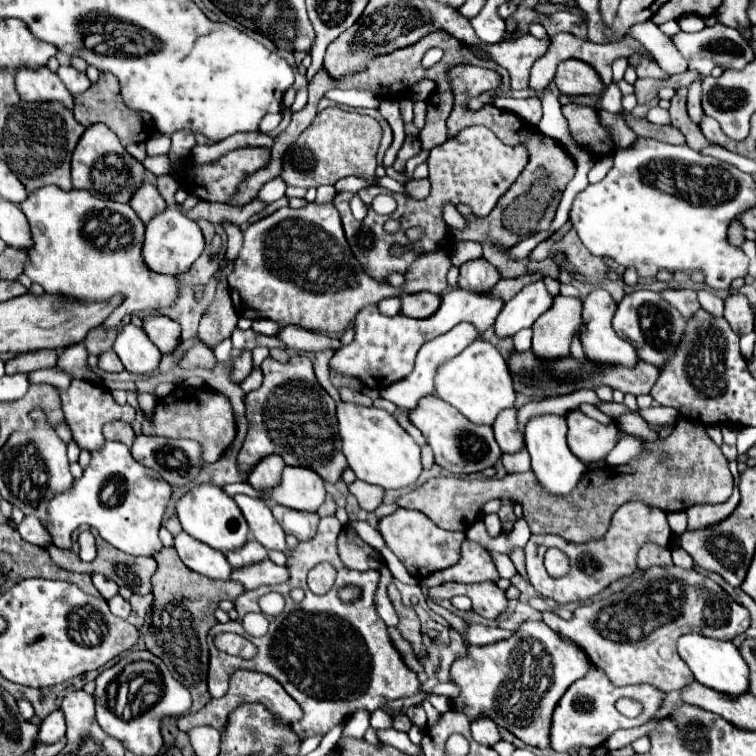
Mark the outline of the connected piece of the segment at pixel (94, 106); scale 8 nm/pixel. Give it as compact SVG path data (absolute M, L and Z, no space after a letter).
M101 74L97 84L93 84L87 92L77 94L73 114L75 114L75 120L83 126L91 126L91 124L97 124L97 122L107 124L119 136L123 146L127 146L131 142L145 142L155 132L155 124L153 124L153 120L147 112L133 112L123 104L121 94L119 94L119 82L113 74Z

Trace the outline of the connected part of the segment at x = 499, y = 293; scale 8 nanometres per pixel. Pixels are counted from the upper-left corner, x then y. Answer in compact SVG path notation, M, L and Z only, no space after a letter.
M539 272L521 276L521 278L515 278L515 280L503 280L503 278L501 278L501 280L493 286L493 290L489 290L489 296L501 298L503 302L507 302L507 300L511 300L519 290L523 290L527 284L531 284L531 282L535 282L535 280L541 280L541 278L543 278L543 276L541 276Z

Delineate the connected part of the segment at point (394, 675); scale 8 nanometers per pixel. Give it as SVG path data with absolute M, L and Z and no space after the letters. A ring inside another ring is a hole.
M321 518L319 530L315 538L307 542L299 542L297 548L291 552L287 560L287 568L291 572L291 580L287 584L279 586L263 586L249 590L241 594L235 600L235 610L239 612L239 618L235 622L227 622L221 626L213 626L207 644L209 644L209 694L213 698L221 698L229 690L229 678L235 670L255 670L261 674L273 676L285 692L303 708L303 720L295 722L295 734L305 740L309 736L325 736L333 726L345 722L351 714L357 710L367 710L369 714L377 708L385 706L391 700L409 698L415 694L421 694L421 682L417 674L405 666L401 654L393 646L385 622L379 618L375 610L375 592L379 584L379 572L375 570L349 570L341 564L337 554L337 536L343 530L339 520L333 518ZM329 562L337 570L335 586L329 594L317 596L307 588L307 572L319 564ZM345 584L357 584L361 586L361 596L353 604L343 604L337 598L337 590ZM293 588L303 588L305 598L301 602L293 602L289 592ZM267 592L281 592L287 600L285 612L279 616L271 616L269 620L269 632L261 638L249 638L249 634L243 630L243 616L249 612L261 612L257 600L259 596ZM219 632L235 632L245 638L249 638L257 646L257 656L251 660L243 660L239 656L231 656L227 652L221 652L213 646L213 638Z

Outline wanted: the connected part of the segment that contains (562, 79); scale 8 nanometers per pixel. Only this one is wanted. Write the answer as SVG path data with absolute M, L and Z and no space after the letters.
M581 60L561 62L555 72L555 84L561 92L573 94L599 94L605 88L599 80L599 74L591 70L591 64L585 64Z

